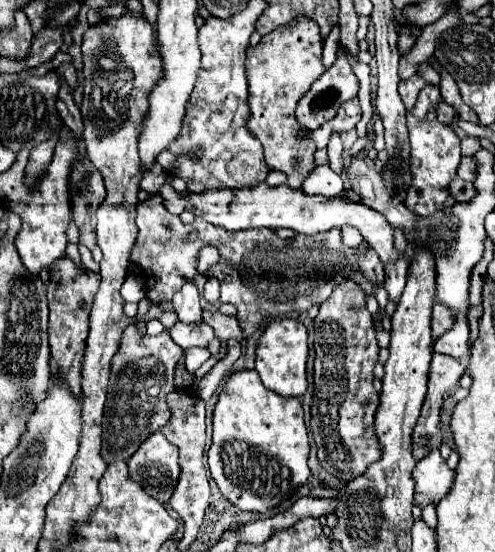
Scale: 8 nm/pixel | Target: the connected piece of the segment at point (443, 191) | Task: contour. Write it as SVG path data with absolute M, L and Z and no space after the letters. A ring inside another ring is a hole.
M425 85L419 91L415 107L407 111L407 127L409 127L409 141L411 141L409 169L413 175L413 183L409 191L405 191L405 205L413 213L423 215L423 217L429 217L441 207L449 207L455 203L455 199L447 191L447 185L451 183L451 179L457 177L457 167L461 161L461 139L451 127L437 121L435 107L439 99L441 99L439 87Z

